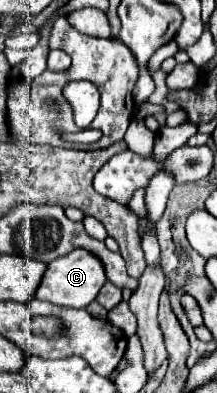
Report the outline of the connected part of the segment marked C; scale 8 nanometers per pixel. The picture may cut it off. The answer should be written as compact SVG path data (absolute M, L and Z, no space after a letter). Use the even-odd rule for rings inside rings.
M75 249L69 255L57 257L55 261L51 261L47 265L43 281L41 281L39 289L35 291L35 299L49 301L49 303L61 305L61 307L85 309L97 297L97 293L105 281L107 281L107 277L105 277L105 269L103 269L101 261L95 259L93 253L89 253L85 249Z

